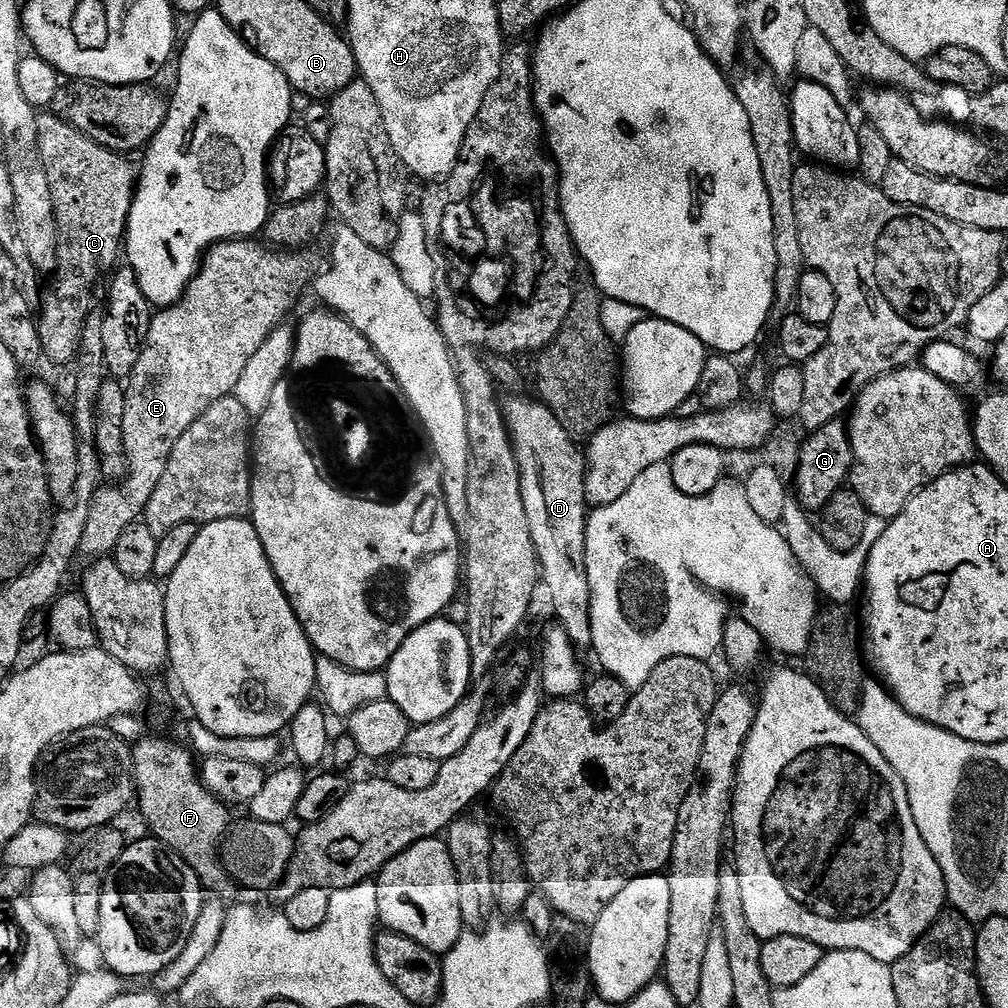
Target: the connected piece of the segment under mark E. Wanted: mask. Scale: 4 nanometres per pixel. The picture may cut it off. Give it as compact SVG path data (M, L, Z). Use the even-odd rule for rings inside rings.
M256 238L221 240L204 253L200 269L179 302L153 315L138 366L134 366L132 375L126 380L128 397L122 430L126 434L128 473L123 480L102 486L94 494L86 514L86 530L82 533L81 557L111 557L118 546L118 538L143 517L150 498L154 498L154 490L158 490L158 482L162 482L162 474L166 474L166 462L174 446L178 446L178 438L182 438L214 402L235 393L238 378L242 378L242 370L246 370L250 358L258 354L262 342L270 338L273 330L287 321L284 319L291 314L304 287L313 283L312 260L307 254L304 250L277 250Z

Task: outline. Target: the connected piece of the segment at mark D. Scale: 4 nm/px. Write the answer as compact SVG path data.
M513 395L511 397L509 404L508 401L503 405L504 410L504 420L508 423L508 435L512 437L512 449L514 450L514 454L516 455L516 461L518 462L518 466L520 467L520 481L522 482L522 502L526 502L526 519L530 522L530 538L534 538L534 546L536 547L536 553L538 554L538 558L540 559L540 570L542 573L542 584L543 587L548 587L548 592L550 595L556 599L556 616L561 625L570 626L571 631L573 633L576 632L584 632L587 633L590 628L590 609L592 606L592 595L590 594L590 586L588 585L588 575L586 574L586 534L584 533L586 529L588 529L588 517L590 515L590 505L588 502L588 491L586 490L586 486L584 485L584 473L586 471L586 456L583 451L580 452L576 449L578 446L577 441L573 439L573 437L563 428L563 424L554 416L554 414L550 411L549 408L546 407L539 399L533 398L534 400L528 401L523 395Z

